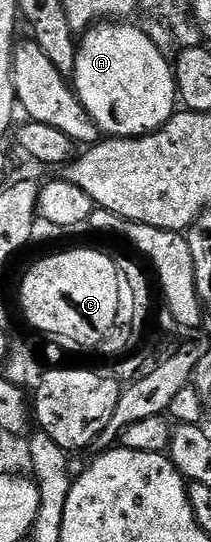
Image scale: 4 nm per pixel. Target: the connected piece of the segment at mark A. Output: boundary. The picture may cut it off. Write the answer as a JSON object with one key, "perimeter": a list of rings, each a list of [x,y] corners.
{"perimeter":[[[102,21],[84,32],[77,44],[71,86],[87,113],[97,122],[97,128],[109,137],[143,136],[155,132],[172,118],[179,103],[174,64],[165,60],[164,53],[153,44],[147,32],[131,24],[129,21]]]}

